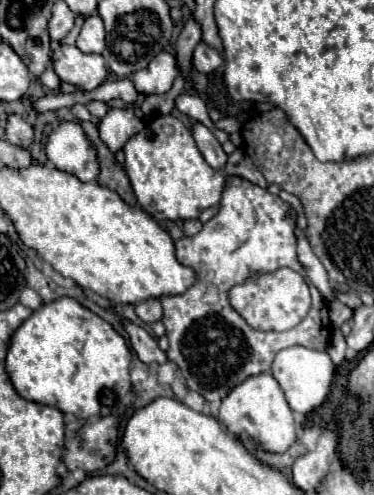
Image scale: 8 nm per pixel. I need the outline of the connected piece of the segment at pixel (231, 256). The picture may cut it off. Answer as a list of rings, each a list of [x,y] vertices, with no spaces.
[[[227,177],[219,211],[209,219],[197,235],[181,237],[175,241],[177,261],[191,267],[197,281],[181,295],[161,297],[163,325],[169,337],[169,361],[175,361],[191,391],[201,393],[207,401],[221,401],[231,387],[243,383],[243,379],[269,371],[277,351],[303,345],[309,349],[325,351],[331,337],[331,321],[327,315],[327,303],[319,295],[317,287],[307,279],[311,289],[311,309],[303,325],[289,331],[255,331],[243,323],[243,319],[231,311],[227,303],[227,291],[235,283],[243,283],[255,273],[275,271],[279,267],[291,267],[303,273],[297,259],[297,237],[295,223],[291,217],[291,205],[279,195],[271,195],[267,189],[243,179]]]

